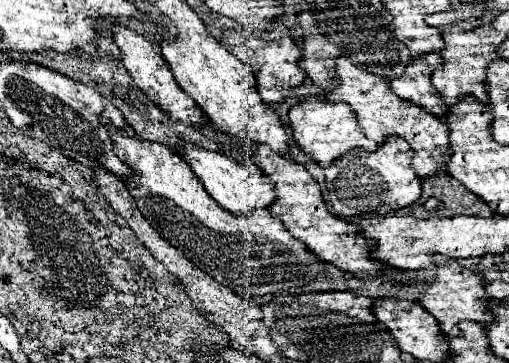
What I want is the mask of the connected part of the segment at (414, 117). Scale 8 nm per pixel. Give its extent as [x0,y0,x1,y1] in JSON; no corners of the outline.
[323,58,451,178]

